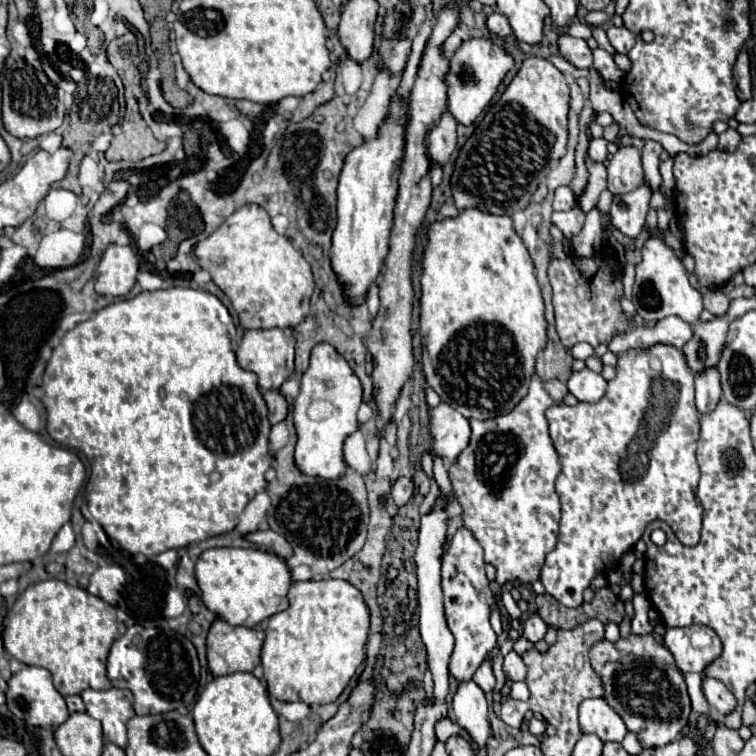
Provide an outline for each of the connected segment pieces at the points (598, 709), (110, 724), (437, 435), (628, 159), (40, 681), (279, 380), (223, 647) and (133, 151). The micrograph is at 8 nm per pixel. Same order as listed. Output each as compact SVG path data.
M589 698L579 704L579 726L583 734L595 734L603 742L621 742L627 734L623 720L611 712L603 698Z
M85 690L81 694L87 714L91 714L95 720L103 726L103 738L107 742L117 744L119 748L127 746L127 720L135 716L133 712L133 696L131 692L121 690Z
M439 404L431 410L431 446L435 454L455 462L467 448L471 436L469 420L449 404Z
M635 146L619 148L619 152L609 160L609 192L623 194L633 192L643 184L641 152Z
M25 666L23 670L19 670L17 674L11 676L11 680L7 680L7 706L9 710L25 720L31 726L41 726L41 728L53 728L59 726L67 720L69 712L65 706L63 696L55 690L53 682L51 682L51 672L39 666Z
M281 328L247 330L237 348L237 362L259 376L261 390L279 390L293 374L293 344Z
M217 618L207 636L209 672L215 678L235 672L253 672L261 658L261 646L263 642L257 638L255 630L231 626Z
M129 110L121 122L121 132L113 136L105 158L109 162L117 160L143 160L147 156L159 154L165 150L165 144L155 140L145 120L137 110Z

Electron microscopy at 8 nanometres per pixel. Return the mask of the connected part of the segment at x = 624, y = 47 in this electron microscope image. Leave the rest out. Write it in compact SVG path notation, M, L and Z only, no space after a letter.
M611 26L611 28L607 30L607 36L609 36L609 42L613 44L613 48L615 48L617 52L621 52L621 54L627 54L627 52L633 48L633 44L635 44L633 32L629 32L625 26L621 26L621 28Z

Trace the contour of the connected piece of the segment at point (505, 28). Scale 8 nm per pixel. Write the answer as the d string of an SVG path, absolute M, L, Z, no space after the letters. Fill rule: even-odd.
M493 12L493 14L487 18L487 28L489 28L493 34L501 36L501 38L505 38L505 36L511 34L511 26L509 26L507 18L505 18L501 12Z

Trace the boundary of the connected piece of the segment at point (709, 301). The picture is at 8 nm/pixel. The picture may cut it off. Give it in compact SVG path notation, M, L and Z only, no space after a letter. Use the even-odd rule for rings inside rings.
M709 290L705 296L703 296L703 304L705 308L715 314L715 316L723 316L729 308L729 298L721 292L721 290Z

